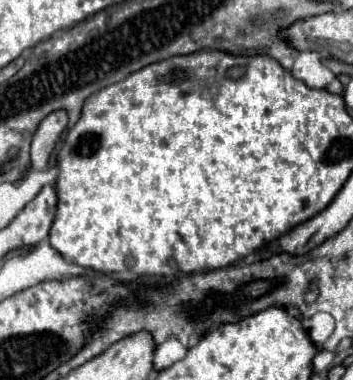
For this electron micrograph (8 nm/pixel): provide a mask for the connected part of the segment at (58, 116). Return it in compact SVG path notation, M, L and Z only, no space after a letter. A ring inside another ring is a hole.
M55 109L49 113L37 127L33 141L31 141L31 167L33 169L47 169L49 155L59 141L61 133L67 127L67 113L65 109Z

